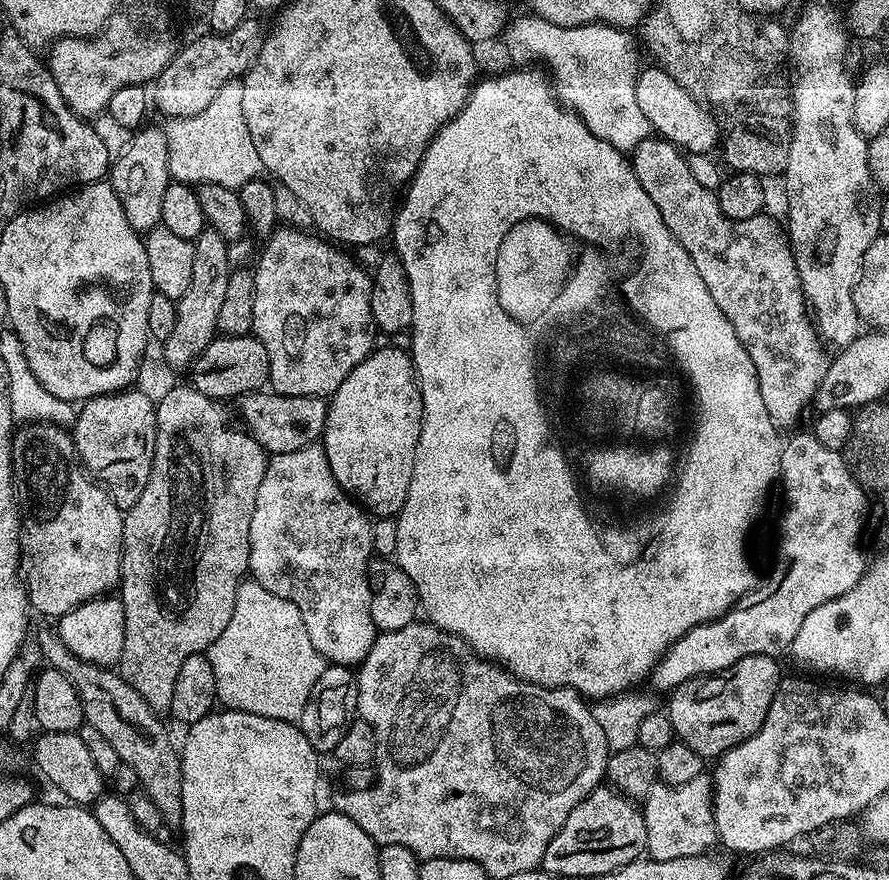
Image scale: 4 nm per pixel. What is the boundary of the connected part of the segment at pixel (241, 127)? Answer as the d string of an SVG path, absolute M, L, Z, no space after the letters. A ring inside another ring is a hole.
M232 81L218 92L214 101L205 110L196 115L181 116L165 125L168 146L168 171L171 179L177 183L201 185L216 184L239 190L246 182L257 179L264 169L264 163L254 149L250 139L246 118L242 111L244 85L241 81Z

